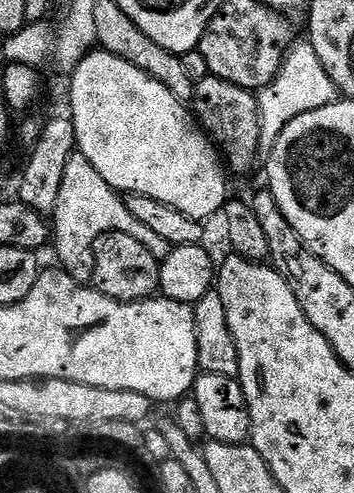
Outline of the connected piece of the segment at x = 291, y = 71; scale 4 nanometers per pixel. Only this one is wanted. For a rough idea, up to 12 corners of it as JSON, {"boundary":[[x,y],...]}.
{"boundary":[[308,41],[257,95],[261,147],[295,117],[338,102]]}

